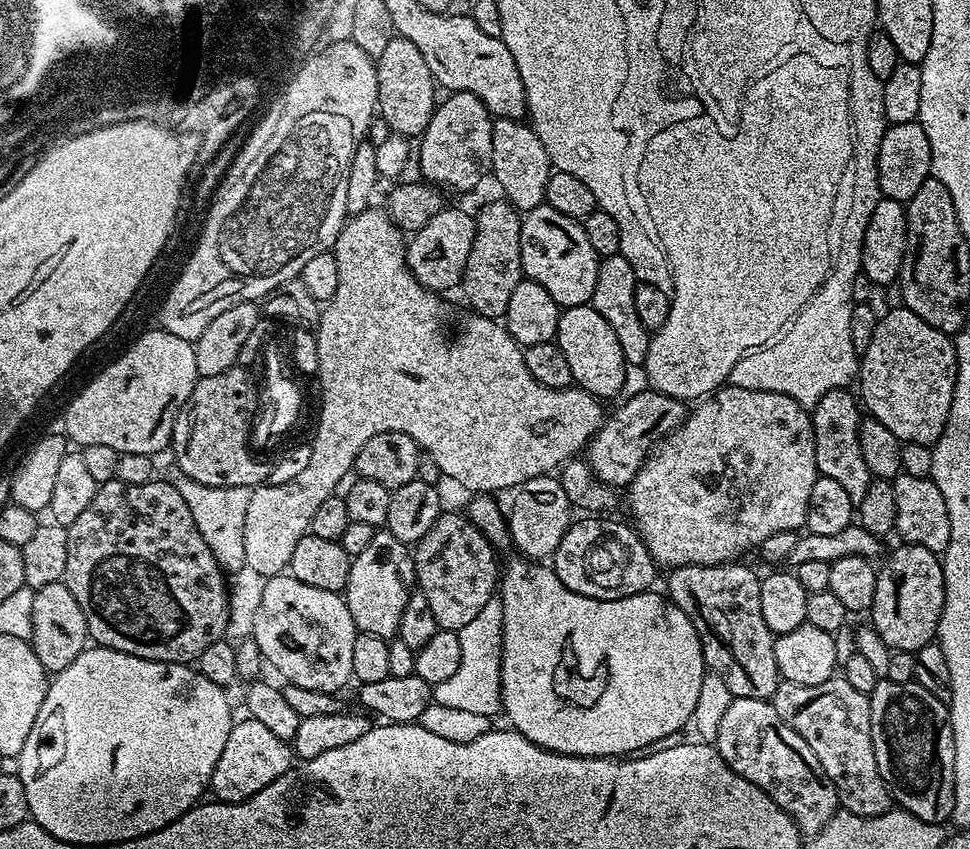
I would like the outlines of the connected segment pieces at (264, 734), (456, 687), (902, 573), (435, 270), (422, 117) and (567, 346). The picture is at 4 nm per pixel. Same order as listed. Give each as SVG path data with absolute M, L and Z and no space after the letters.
M251 718L237 719L232 725L230 734L226 738L226 746L222 746L222 758L218 758L218 766L214 766L214 774L210 785L215 799L222 804L240 804L243 800L250 799L258 790L270 786L282 774L286 774L294 764L294 752L289 741L277 738L262 722Z
M493 598L486 606L482 606L482 611L477 617L460 631L461 665L453 677L433 685L433 703L491 718L501 711L501 624L501 604L499 599Z
M901 543L899 547L884 569L877 571L870 626L893 652L914 654L937 639L944 609L944 565L941 557L926 546Z
M446 206L434 214L434 218L419 228L406 244L408 268L417 282L437 294L444 294L447 288L455 289L464 274L466 258L470 258L470 246L474 246L475 233L476 218L471 211L468 213Z
M393 35L386 50L375 57L374 63L378 78L376 102L379 119L387 122L397 136L419 137L430 122L432 110L438 103L438 88L430 74L430 66L426 66L426 58L422 58L422 53L418 46L414 46L414 42Z
M591 304L561 311L555 341L562 354L566 354L575 387L597 398L616 396L623 390L630 365L624 361L622 346L618 346L618 338L614 330L610 330L610 322L606 322L606 318L602 318L602 314L598 314Z

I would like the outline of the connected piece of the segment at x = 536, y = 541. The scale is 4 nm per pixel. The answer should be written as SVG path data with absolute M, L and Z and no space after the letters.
M551 475L535 476L527 480L513 496L516 497L512 500L512 512L510 508L507 517L508 534L514 548L516 544L515 551L528 558L551 557L558 542L562 542L574 514L559 479Z

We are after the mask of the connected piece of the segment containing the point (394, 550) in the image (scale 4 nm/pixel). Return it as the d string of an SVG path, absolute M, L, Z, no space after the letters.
M377 530L370 546L366 546L362 554L352 557L350 578L342 593L350 618L356 623L356 631L385 638L395 637L400 631L402 610L406 610L408 595L414 591L415 583L416 571L409 545L386 530Z

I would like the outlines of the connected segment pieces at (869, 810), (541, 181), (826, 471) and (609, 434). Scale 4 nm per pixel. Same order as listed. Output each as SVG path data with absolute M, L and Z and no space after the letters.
M840 674L833 675L826 682L818 682L818 686L802 686L781 679L770 703L774 710L778 710L778 718L782 718L782 722L786 722L786 726L790 726L790 730L801 736L810 750L814 750L814 758L818 758L818 762L822 762L822 770L826 770L826 778L834 782L836 799L843 811L864 816L868 820L893 811L892 791L878 770L878 758L874 758L874 742L870 734L870 699L865 693L854 690L854 686L850 686L850 682L846 682Z
M493 119L490 172L491 175L496 175L496 180L504 191L501 192L503 199L507 200L517 212L523 214L544 203L546 184L553 171L550 154L546 154L546 146L542 146L531 123L524 120Z
M848 388L830 390L811 409L812 429L816 435L816 471L826 478L834 478L850 494L853 505L858 506L874 479L872 471L866 466L866 458L862 458L860 445L860 421L862 404L855 395L851 396Z
M655 390L647 391L634 393L613 416L611 413L586 445L587 464L596 478L612 489L620 490L632 483L654 447L652 431L659 424L661 433L667 434L684 422L686 408L681 401Z

